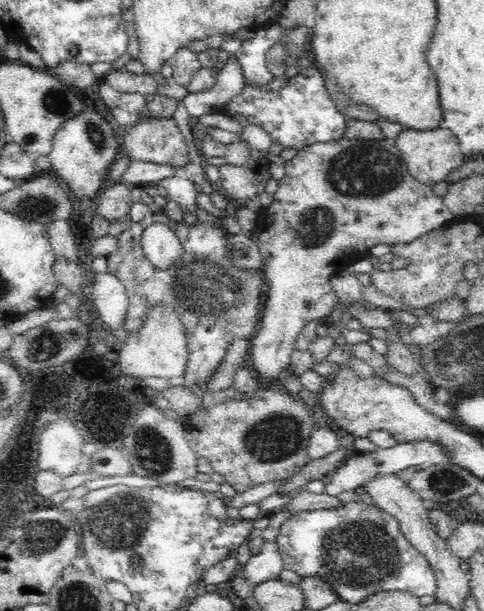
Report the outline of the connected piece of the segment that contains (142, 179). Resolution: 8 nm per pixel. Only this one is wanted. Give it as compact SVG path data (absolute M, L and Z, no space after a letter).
M131 160L128 169L121 175L121 183L145 187L179 174L184 174L183 169L172 168L170 164Z

